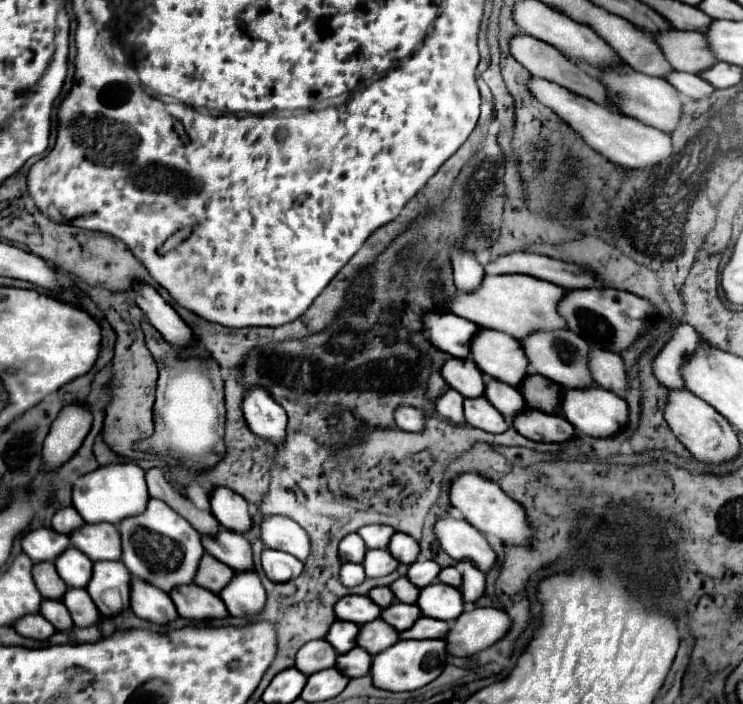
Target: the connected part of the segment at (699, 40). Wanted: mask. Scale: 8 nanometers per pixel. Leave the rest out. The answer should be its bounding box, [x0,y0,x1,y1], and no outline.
[654,32,718,74]

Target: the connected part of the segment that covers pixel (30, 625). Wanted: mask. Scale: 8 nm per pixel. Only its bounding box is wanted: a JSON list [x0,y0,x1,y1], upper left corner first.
[14,616,56,640]

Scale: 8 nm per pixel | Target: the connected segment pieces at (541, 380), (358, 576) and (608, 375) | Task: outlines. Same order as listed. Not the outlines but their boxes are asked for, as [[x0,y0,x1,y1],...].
[[520,374,564,414],[340,564,366,586],[590,348,630,396]]

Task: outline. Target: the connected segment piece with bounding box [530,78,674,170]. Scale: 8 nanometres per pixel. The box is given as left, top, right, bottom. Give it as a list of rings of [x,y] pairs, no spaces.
[[[532,78],[530,80],[530,92],[538,102],[552,108],[564,122],[568,122],[582,138],[584,142],[600,152],[610,162],[628,168],[628,170],[646,170],[662,164],[666,158],[672,156],[672,138],[656,128],[650,128],[646,124],[640,124],[640,120],[624,116],[616,112],[614,108],[604,108],[598,104],[592,104],[592,100],[584,100],[566,88],[560,88],[558,84],[550,84],[548,80]]]

